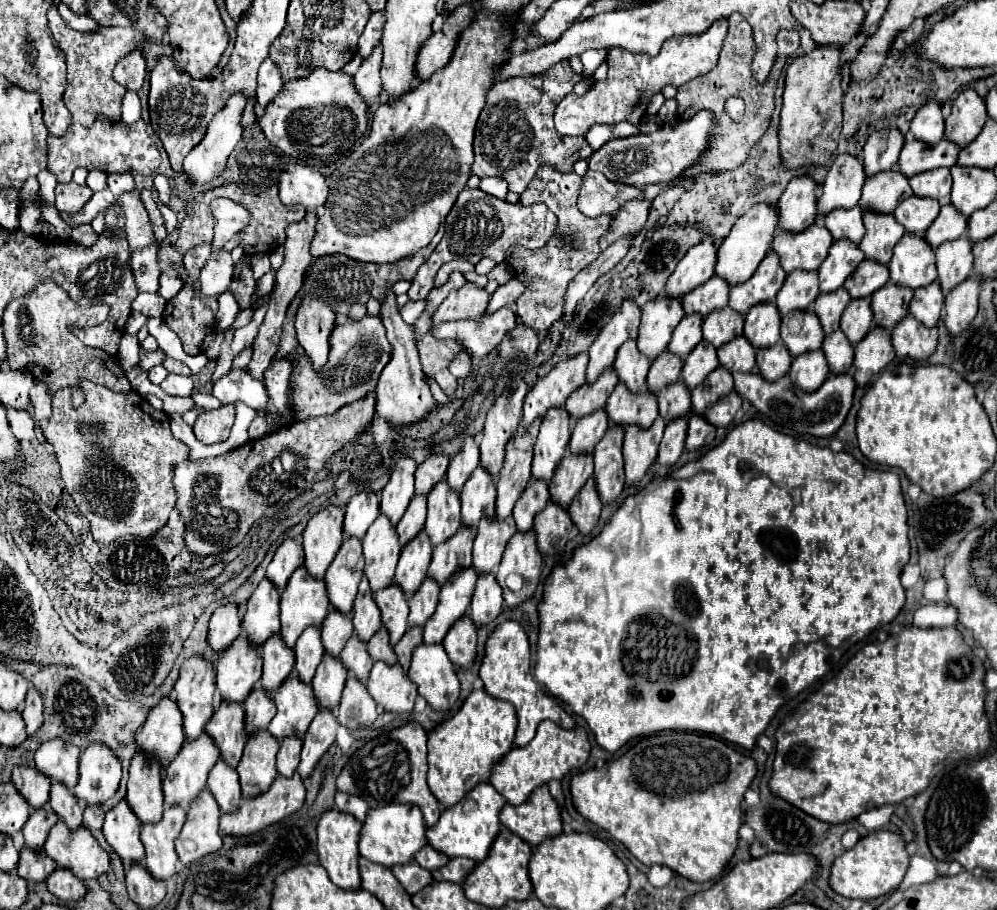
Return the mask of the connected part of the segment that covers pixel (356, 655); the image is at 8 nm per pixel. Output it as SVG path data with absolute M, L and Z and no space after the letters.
M352 636L348 640L348 644L344 646L342 654L340 654L340 660L342 664L346 666L348 672L354 672L354 676L360 680L360 682L366 682L368 676L370 676L370 670L374 666L374 662L370 660L368 656L368 650L366 650L366 644L362 640L358 640L356 636Z

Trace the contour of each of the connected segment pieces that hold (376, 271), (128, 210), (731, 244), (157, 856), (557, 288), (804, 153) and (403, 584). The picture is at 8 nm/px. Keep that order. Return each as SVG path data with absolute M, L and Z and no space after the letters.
M440 226L438 234L432 238L432 242L418 250L414 256L410 258L402 258L400 262L394 262L394 264L368 264L368 262L354 262L354 258L346 258L344 254L330 254L330 256L322 256L322 258L314 258L308 274L304 276L304 284L302 284L302 290L300 294L290 302L290 317L286 316L283 324L281 340L290 340L290 348L279 344L279 348L274 358L287 358L292 356L296 352L296 330L294 330L294 318L296 318L296 312L298 312L298 306L300 306L300 300L302 296L314 296L318 298L320 302L326 302L328 306L336 308L336 316L348 316L352 304L360 302L360 304L366 304L370 298L376 298L378 302L382 302L382 298L386 298L386 294L392 290L392 286L398 282L398 280L412 280L416 270L422 266L422 262L426 262L426 258L432 254L432 250L438 246L440 238L444 236L444 226Z
M132 190L124 196L118 198L116 202L118 206L122 206L122 214L126 216L126 238L130 244L130 250L138 250L138 248L146 248L150 246L150 242L154 242L154 232L150 226L150 218L146 214L146 208L140 200L140 192Z
M766 204L750 208L746 212L746 216L740 216L736 220L730 234L724 238L722 246L718 248L714 274L724 278L728 282L728 286L738 286L738 282L746 282L756 272L762 258L768 254L770 242L774 238L774 230L776 230L776 210L774 208L770 208Z
M180 806L164 810L164 816L158 824L142 826L142 844L146 848L144 866L152 878L168 880L178 872L178 856L174 850L174 840L186 822L186 812Z
M542 166L536 178L526 188L526 192L520 196L522 204L542 202L558 216L556 236L544 248L528 250L522 246L512 246L506 252L506 264L514 270L514 276L522 280L526 286L526 292L516 300L516 306L518 306L516 316L520 318L520 324L532 328L534 332L548 332L550 326L562 318L564 292L570 280L598 258L600 254L598 238L604 234L604 230L612 222L610 214L604 214L598 218L586 218L578 210L576 200L578 200L581 182L582 176L578 176L576 172L558 174L552 166Z
M820 46L810 54L802 54L788 66L778 124L780 158L786 168L826 166L828 160L834 158L842 130L842 98L844 90L838 46Z
M420 532L418 538L414 538L402 548L396 566L396 584L402 588L406 598L410 598L414 590L418 590L418 584L426 580L430 558L432 558L432 546L424 532Z

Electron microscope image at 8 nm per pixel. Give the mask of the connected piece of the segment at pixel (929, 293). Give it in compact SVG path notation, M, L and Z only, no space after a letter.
M930 284L924 288L914 290L914 298L910 302L910 316L914 316L920 324L924 324L926 328L934 328L940 320L940 312L942 312L942 304L944 304L944 296L938 284Z

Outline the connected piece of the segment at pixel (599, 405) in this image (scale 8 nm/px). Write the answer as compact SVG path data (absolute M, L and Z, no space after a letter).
M610 368L592 386L584 384L574 394L570 394L564 408L568 410L570 418L574 418L574 420L584 418L596 410L602 410L616 384L618 384L618 376L616 376L614 368Z

